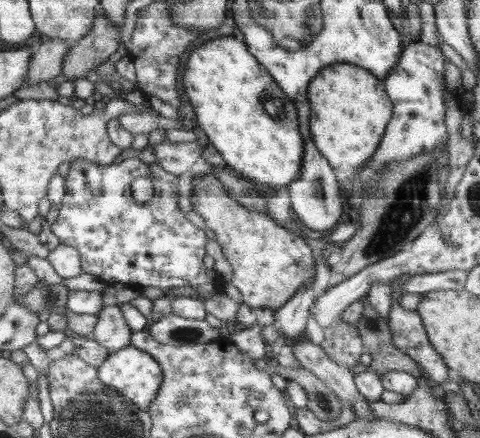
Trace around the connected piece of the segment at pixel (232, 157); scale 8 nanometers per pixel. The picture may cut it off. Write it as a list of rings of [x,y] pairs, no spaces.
[[[220,36],[198,46],[187,57],[185,90],[197,116],[198,124],[210,143],[223,156],[226,164],[241,175],[252,179],[261,189],[270,191],[277,186],[286,189],[300,176],[304,142],[299,133],[296,106],[281,90],[272,73],[256,59],[241,37]]]

